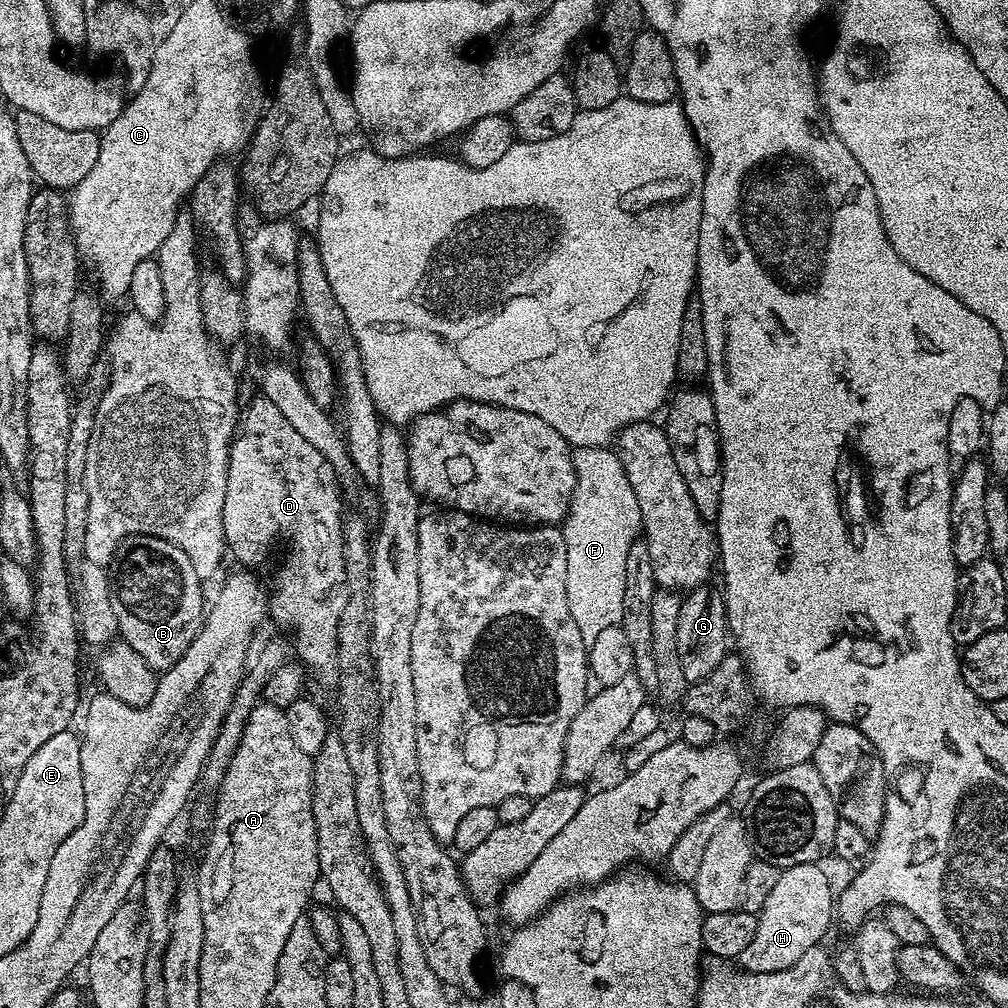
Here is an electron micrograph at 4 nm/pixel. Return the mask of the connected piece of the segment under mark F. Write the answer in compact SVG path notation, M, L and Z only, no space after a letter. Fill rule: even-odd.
M611 447L573 448L572 461L576 481L568 515L562 521L567 546L566 602L570 606L570 618L574 618L582 638L590 642L603 629L619 625L622 618L622 594L626 594L626 554L630 554L630 546L637 543L642 525L638 498L634 498L630 478L619 455Z

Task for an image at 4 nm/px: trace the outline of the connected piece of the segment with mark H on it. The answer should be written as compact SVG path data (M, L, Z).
M819 863L790 866L783 869L774 890L770 890L770 898L758 913L756 921L756 937L746 950L738 957L738 964L746 972L777 972L786 970L802 958L811 948L821 943L820 939L828 932L832 924L832 884L826 873L820 869Z

